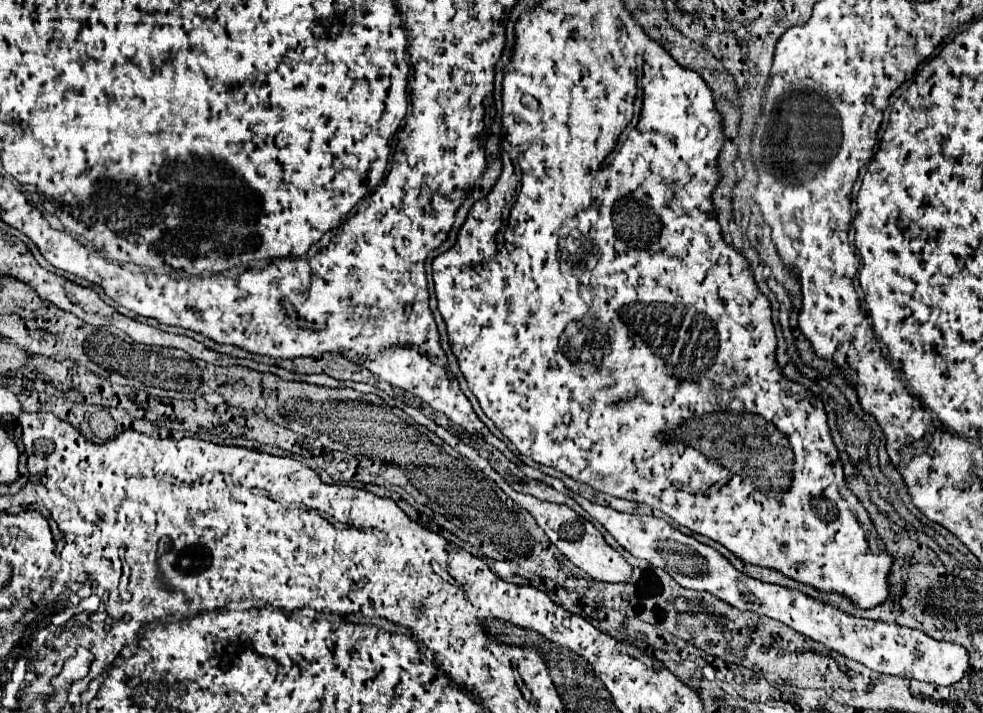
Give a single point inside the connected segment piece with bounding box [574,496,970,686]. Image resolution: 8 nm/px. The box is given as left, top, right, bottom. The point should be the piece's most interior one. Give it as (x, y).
(897, 650)

